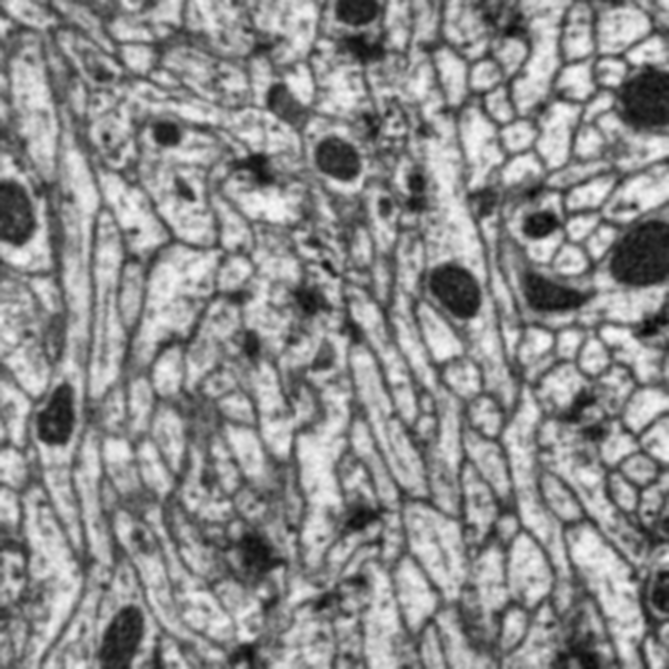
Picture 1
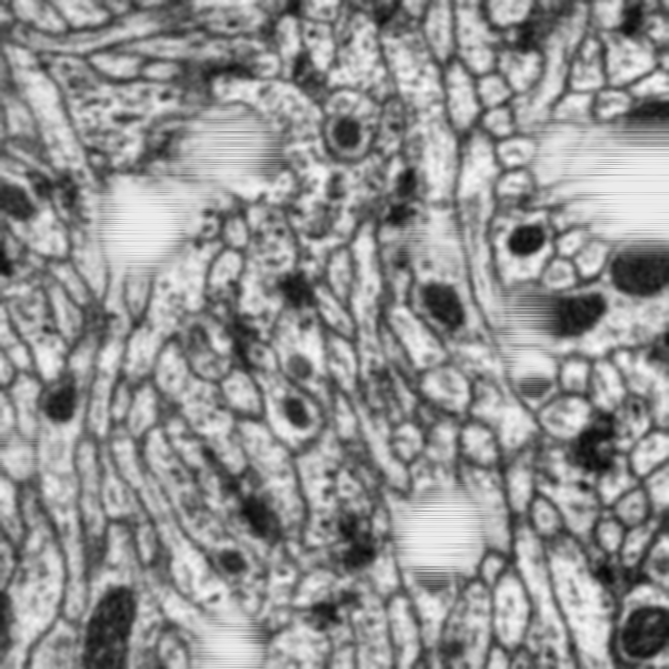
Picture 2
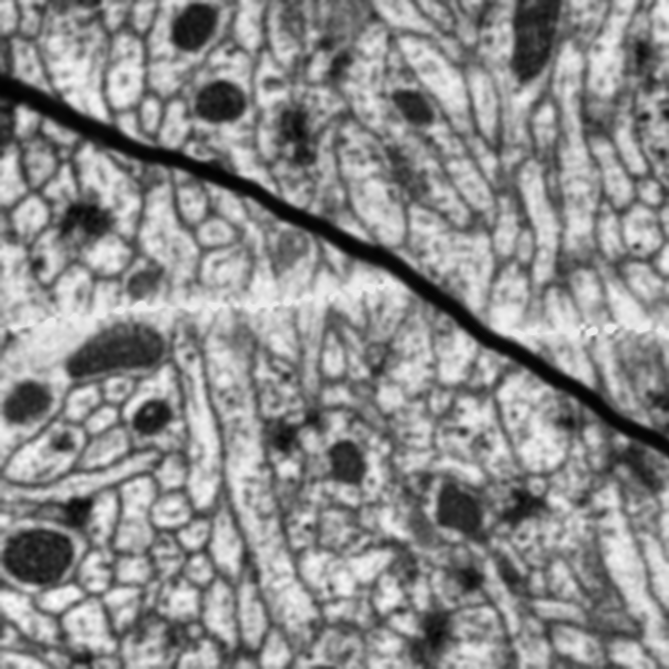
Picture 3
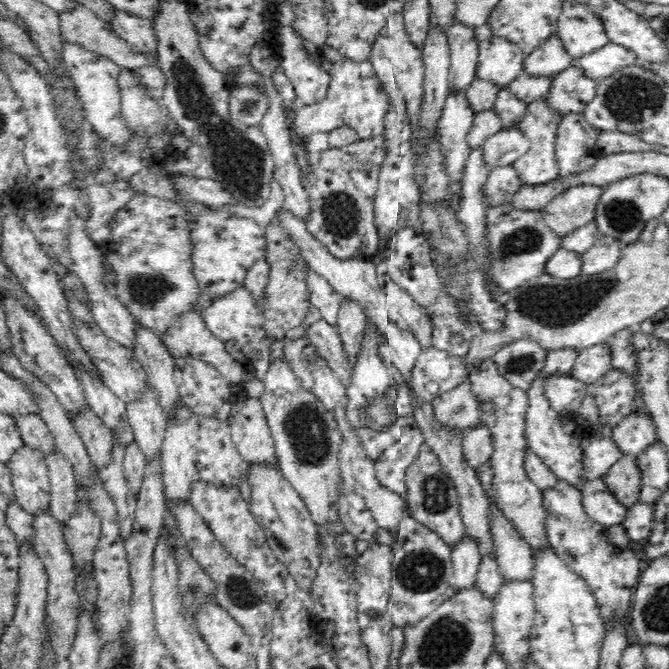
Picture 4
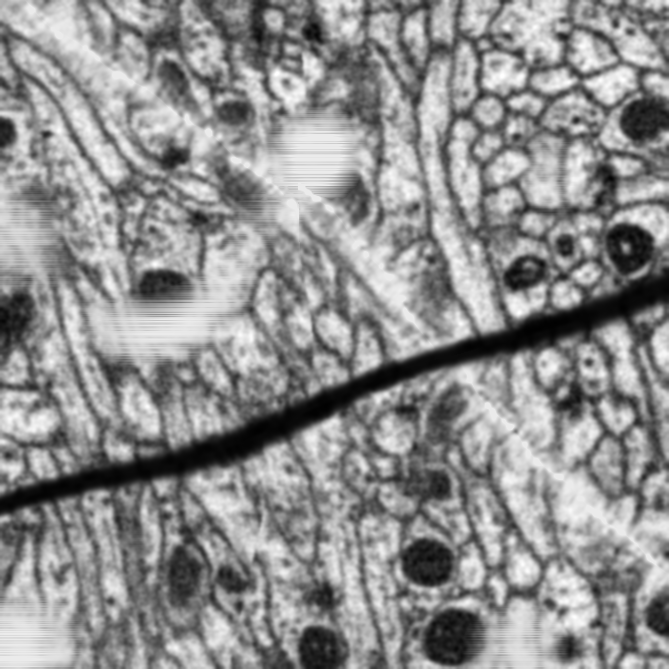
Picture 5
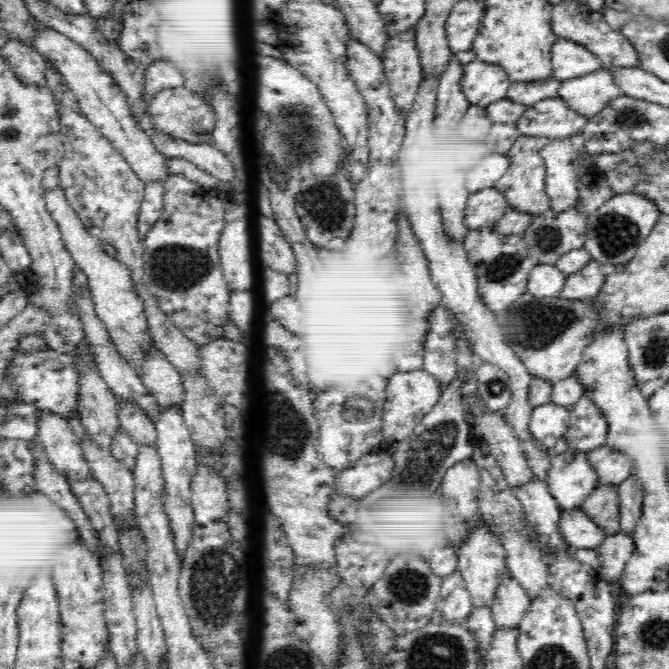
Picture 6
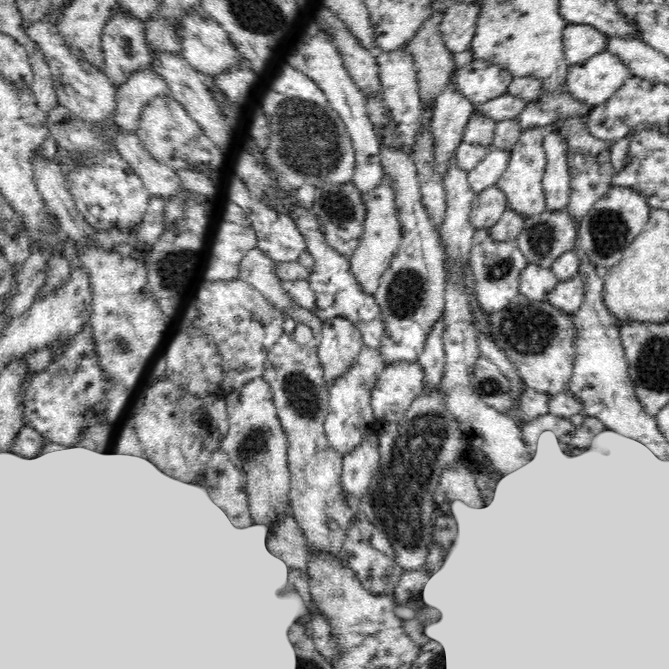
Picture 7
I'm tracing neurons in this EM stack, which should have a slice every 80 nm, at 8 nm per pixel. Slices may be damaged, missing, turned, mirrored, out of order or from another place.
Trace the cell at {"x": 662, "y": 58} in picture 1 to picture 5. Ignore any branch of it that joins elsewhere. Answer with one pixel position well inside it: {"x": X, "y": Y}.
{"x": 610, "y": 88}

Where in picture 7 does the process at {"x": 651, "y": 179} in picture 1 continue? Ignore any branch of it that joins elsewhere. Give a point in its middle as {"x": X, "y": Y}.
{"x": 615, "y": 221}

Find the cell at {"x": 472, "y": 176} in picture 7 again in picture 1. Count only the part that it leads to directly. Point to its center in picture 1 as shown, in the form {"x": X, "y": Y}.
{"x": 518, "y": 137}

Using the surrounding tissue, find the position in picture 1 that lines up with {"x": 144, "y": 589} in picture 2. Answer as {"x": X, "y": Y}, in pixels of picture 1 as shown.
{"x": 152, "y": 611}

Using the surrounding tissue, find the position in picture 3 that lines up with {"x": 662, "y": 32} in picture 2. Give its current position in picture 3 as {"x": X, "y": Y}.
{"x": 47, "y": 656}

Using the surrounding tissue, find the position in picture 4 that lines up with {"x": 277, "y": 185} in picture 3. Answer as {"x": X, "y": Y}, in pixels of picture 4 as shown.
{"x": 368, "y": 513}

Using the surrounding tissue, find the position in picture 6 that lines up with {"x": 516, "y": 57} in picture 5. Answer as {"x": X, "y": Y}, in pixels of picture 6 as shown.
{"x": 503, "y": 63}

